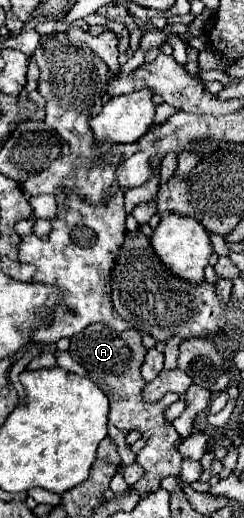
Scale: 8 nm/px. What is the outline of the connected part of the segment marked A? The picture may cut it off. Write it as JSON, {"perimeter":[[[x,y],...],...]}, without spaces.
{"perimeter":[[[90,324],[88,328],[84,328],[80,334],[76,334],[70,342],[70,354],[76,362],[80,362],[94,378],[98,378],[100,382],[104,382],[112,394],[110,396],[110,409],[108,414],[108,424],[120,428],[122,432],[126,430],[142,430],[144,438],[148,438],[144,450],[138,454],[136,462],[146,470],[144,480],[140,480],[138,484],[132,486],[134,492],[138,492],[140,496],[156,492],[160,488],[162,478],[166,476],[178,476],[180,474],[180,462],[182,456],[176,450],[176,444],[180,442],[178,432],[173,426],[164,422],[164,410],[178,401],[178,394],[168,393],[162,400],[158,400],[156,404],[148,404],[142,402],[140,398],[140,390],[144,388],[144,380],[140,376],[140,366],[144,362],[146,350],[140,342],[142,334],[136,330],[126,330],[126,332],[114,332],[112,328],[104,326],[104,324]]]}

